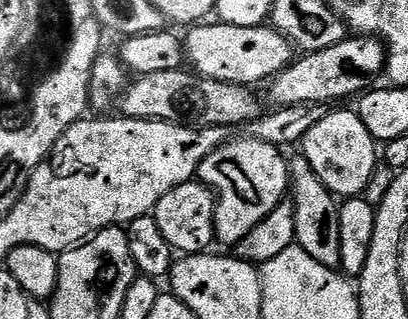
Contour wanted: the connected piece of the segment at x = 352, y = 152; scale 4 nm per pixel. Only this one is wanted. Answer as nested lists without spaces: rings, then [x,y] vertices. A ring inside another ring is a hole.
[[[354,109],[323,114],[322,120],[314,128],[308,129],[308,133],[304,133],[300,150],[301,158],[312,165],[316,177],[324,181],[335,197],[361,196],[365,192],[362,190],[373,181],[378,163],[380,167],[380,151],[376,141]]]

